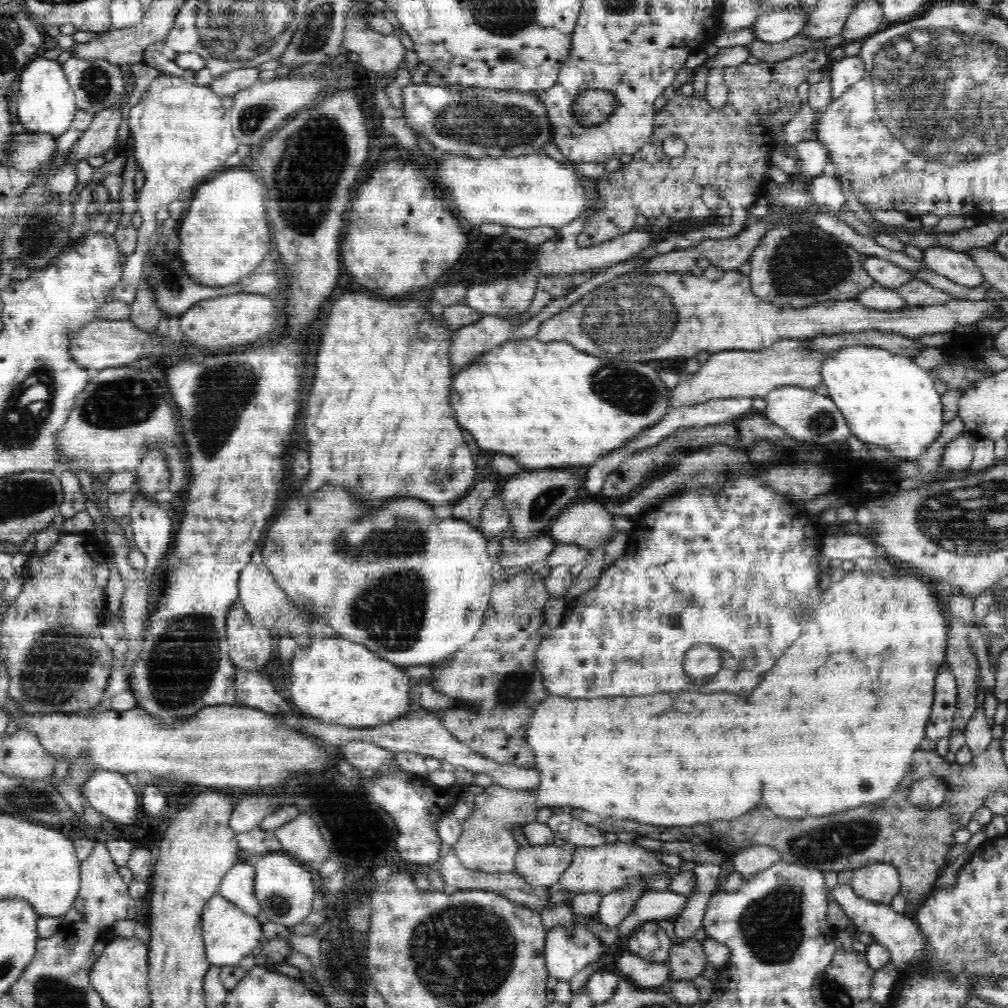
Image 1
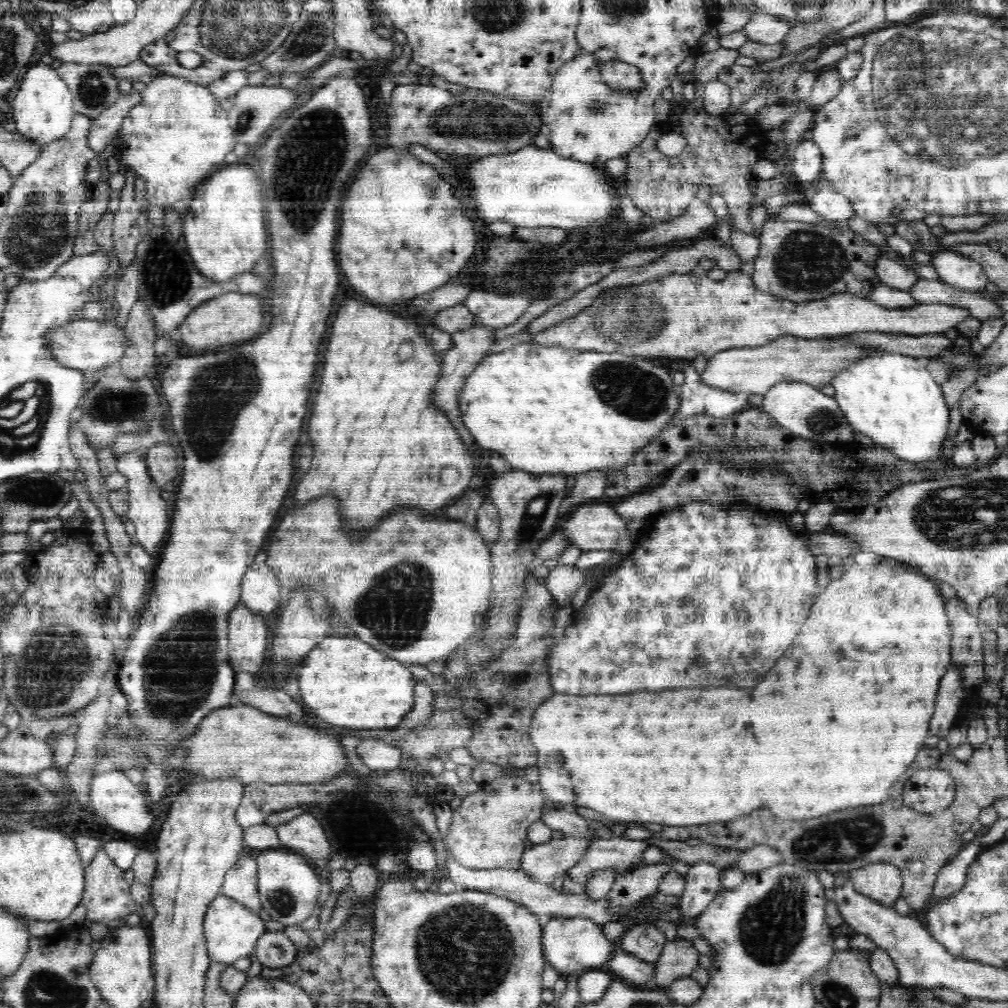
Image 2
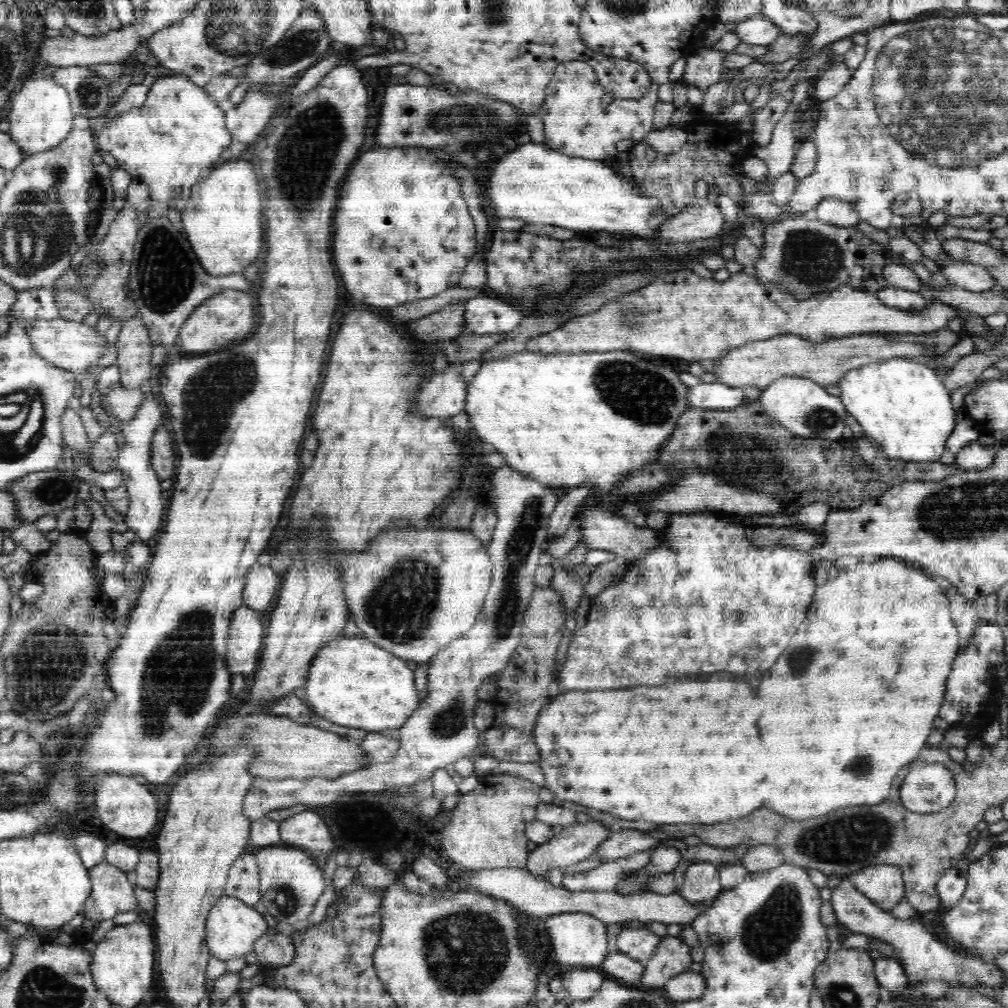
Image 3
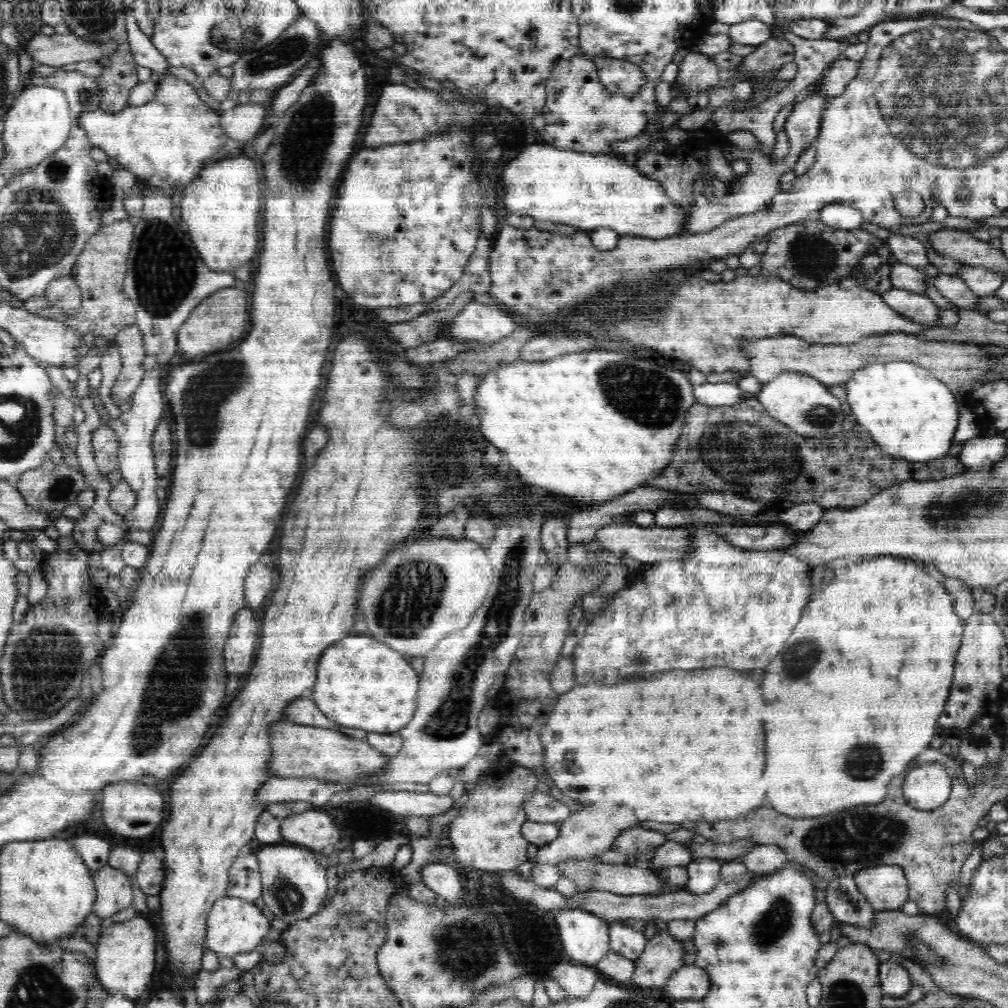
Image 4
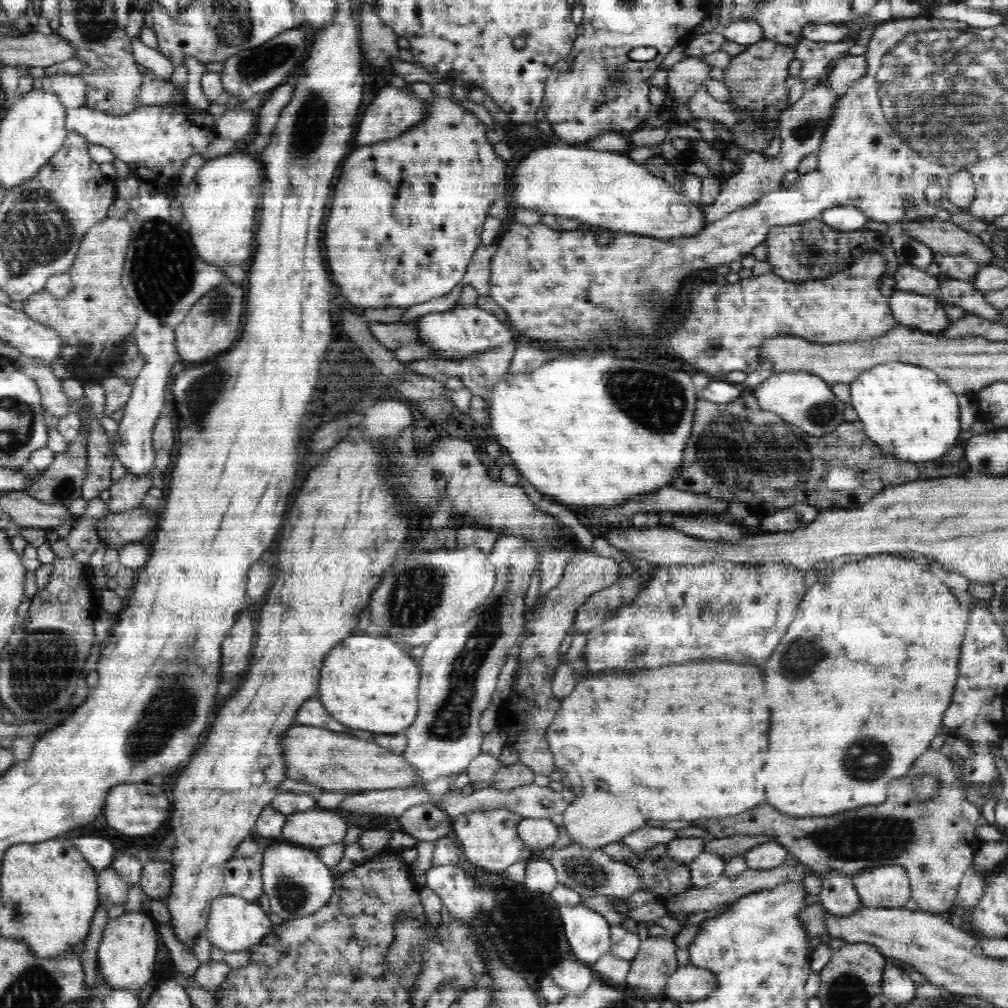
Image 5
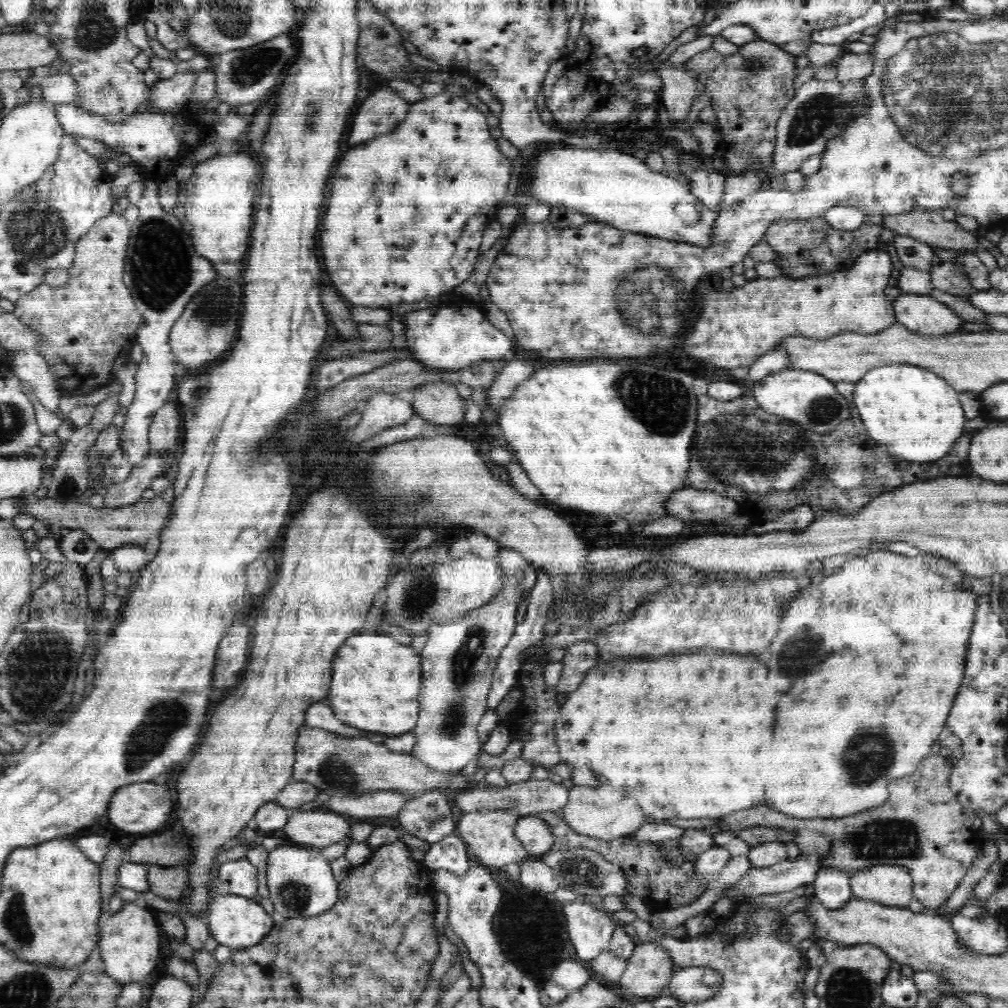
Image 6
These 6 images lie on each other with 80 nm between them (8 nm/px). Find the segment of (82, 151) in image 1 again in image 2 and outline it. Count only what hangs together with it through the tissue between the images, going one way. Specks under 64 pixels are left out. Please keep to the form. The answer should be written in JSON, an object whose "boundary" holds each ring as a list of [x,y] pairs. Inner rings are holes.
{"boundary":[[[139,86],[128,94],[121,93],[119,100],[111,108],[104,110],[93,120],[92,129],[89,132],[90,148],[93,148],[95,153],[104,151],[112,142],[112,136],[118,132],[130,110],[144,99],[144,89]]]}

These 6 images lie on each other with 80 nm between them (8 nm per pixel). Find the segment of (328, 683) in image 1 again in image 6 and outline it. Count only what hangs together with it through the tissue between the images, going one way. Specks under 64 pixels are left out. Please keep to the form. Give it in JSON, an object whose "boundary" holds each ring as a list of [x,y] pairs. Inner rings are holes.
{"boundary":[[[370,630],[362,634],[355,634],[341,648],[338,662],[338,670],[333,670],[334,690],[330,690],[330,706],[336,712],[338,720],[344,720],[344,724],[356,726],[360,730],[383,733],[387,735],[401,735],[410,733],[417,727],[418,700],[420,692],[420,656],[410,646],[402,646],[396,640],[392,640],[387,633]]]}

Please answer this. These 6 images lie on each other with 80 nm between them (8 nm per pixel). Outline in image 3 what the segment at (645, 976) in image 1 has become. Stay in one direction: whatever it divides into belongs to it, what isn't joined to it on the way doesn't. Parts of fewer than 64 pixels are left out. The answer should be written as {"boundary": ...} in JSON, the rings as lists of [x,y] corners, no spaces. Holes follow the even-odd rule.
{"boundary":[[[620,951],[608,954],[601,967],[608,976],[614,976],[618,982],[624,982],[624,984],[641,990],[646,989],[646,987],[641,986],[640,982],[645,965]]]}

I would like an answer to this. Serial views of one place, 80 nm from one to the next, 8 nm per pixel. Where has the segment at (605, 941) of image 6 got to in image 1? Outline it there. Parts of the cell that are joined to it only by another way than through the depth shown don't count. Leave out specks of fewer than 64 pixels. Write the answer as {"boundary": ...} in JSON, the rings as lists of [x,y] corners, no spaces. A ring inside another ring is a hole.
{"boundary":[[[578,920],[576,924],[564,924],[564,926],[554,926],[547,930],[545,944],[545,964],[550,975],[560,980],[570,980],[574,973],[582,970],[595,960],[602,959],[608,950],[592,931],[585,927],[586,922]]]}

